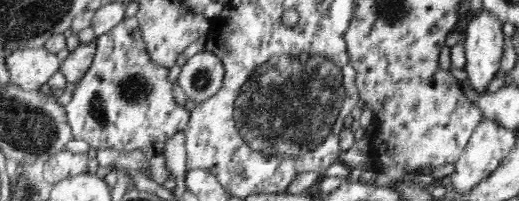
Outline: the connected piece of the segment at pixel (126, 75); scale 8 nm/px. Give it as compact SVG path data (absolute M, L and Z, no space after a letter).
M136 17L123 19L119 24L115 25L115 28L109 30L109 32L103 33L101 36L96 37L97 48L95 51L95 56L93 57L93 62L89 67L89 70L81 77L76 87L71 94L71 101L66 106L67 120L69 120L69 125L74 135L75 140L85 140L89 144L91 150L98 150L99 148L111 148L113 151L120 151L121 153L129 153L135 150L141 150L147 155L147 178L155 181L159 185L163 185L164 182L169 178L170 173L166 166L166 158L164 156L165 142L177 134L177 132L182 132L187 126L190 119L190 112L185 109L181 104L175 101L175 96L173 96L173 87L169 81L169 69L161 66L153 61L148 55L145 41L142 37L142 32L139 28L139 23Z

